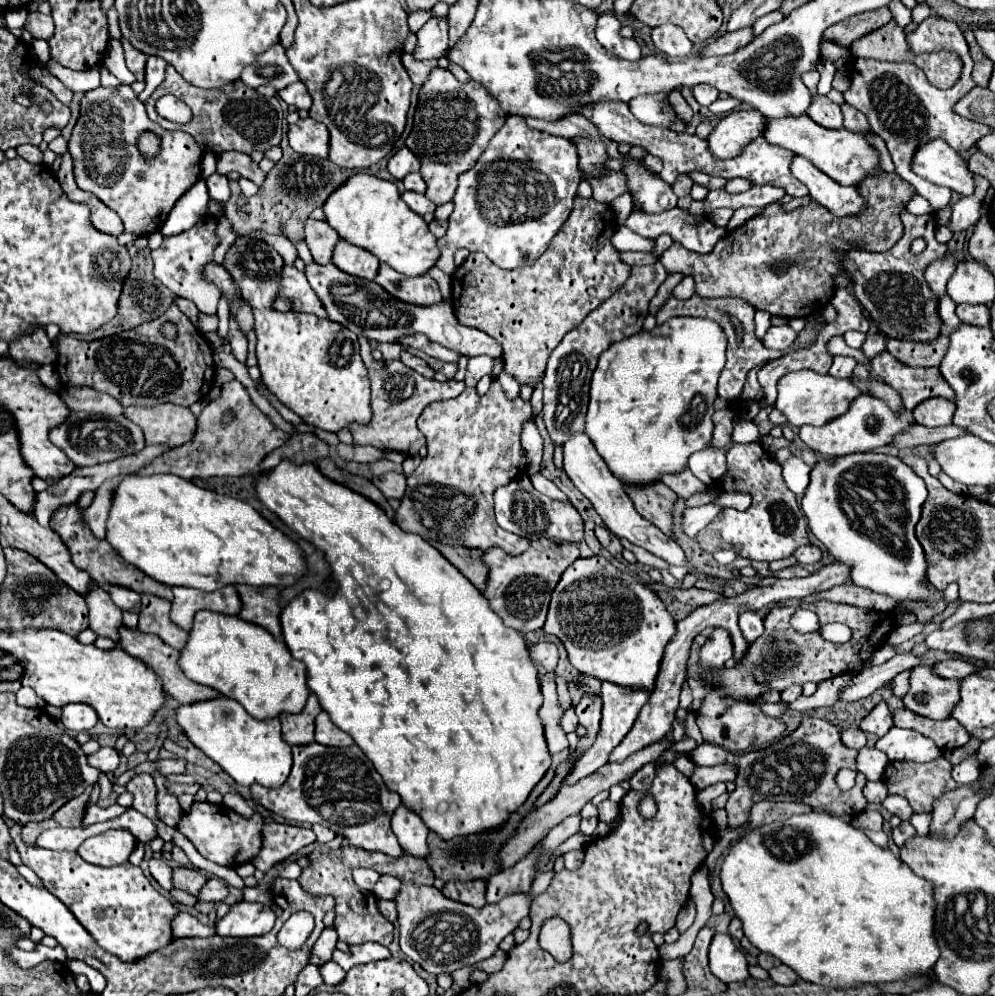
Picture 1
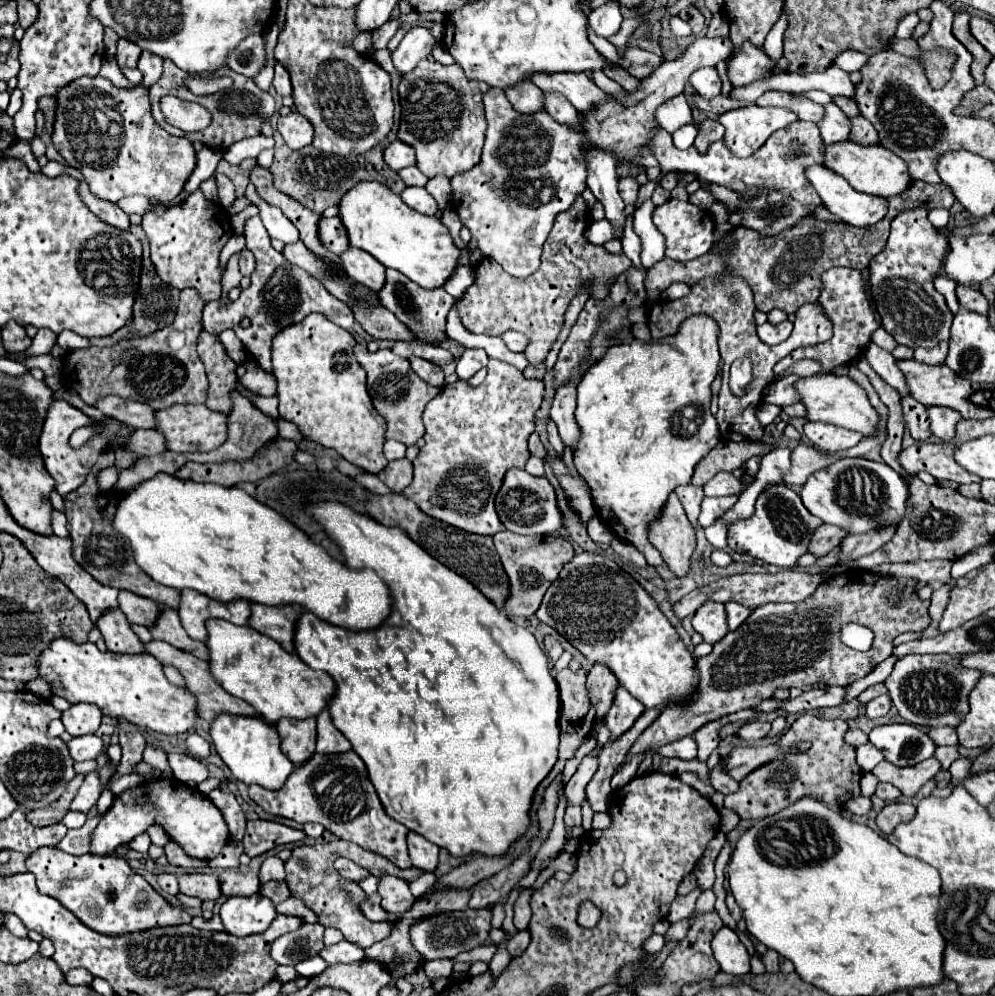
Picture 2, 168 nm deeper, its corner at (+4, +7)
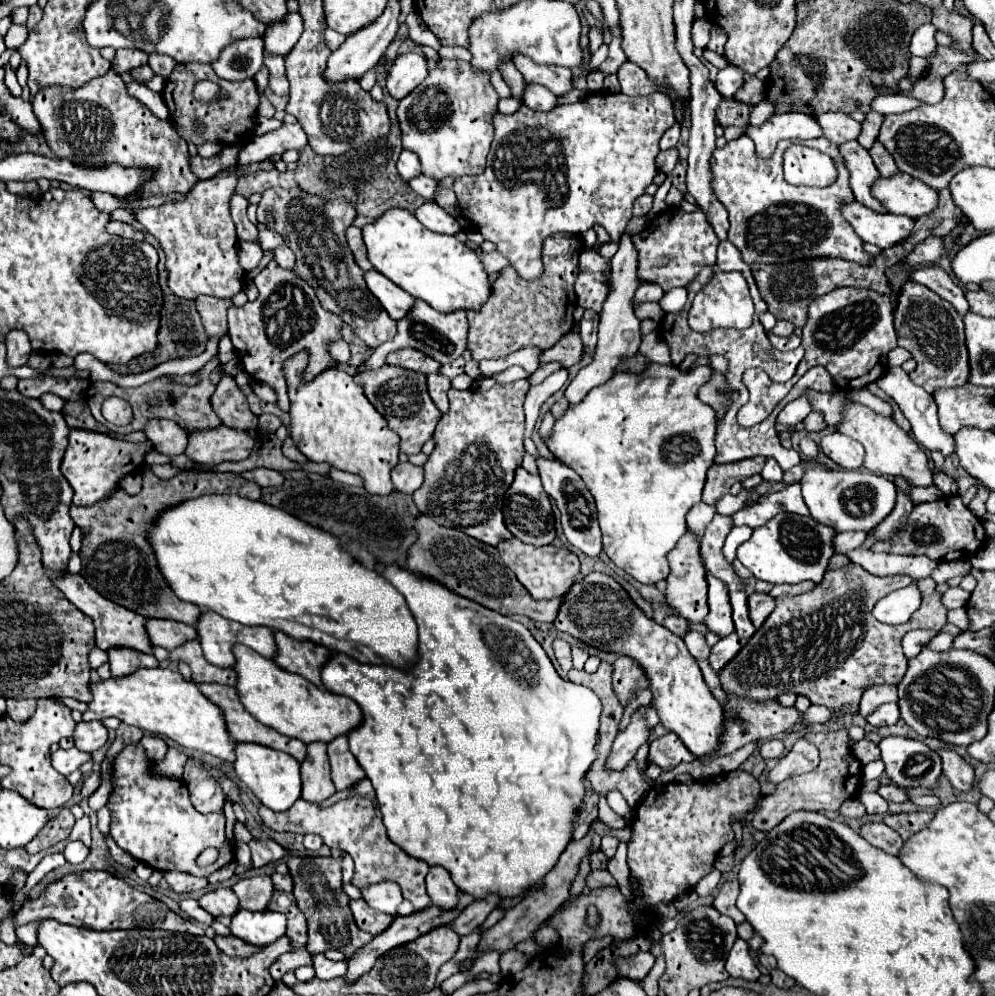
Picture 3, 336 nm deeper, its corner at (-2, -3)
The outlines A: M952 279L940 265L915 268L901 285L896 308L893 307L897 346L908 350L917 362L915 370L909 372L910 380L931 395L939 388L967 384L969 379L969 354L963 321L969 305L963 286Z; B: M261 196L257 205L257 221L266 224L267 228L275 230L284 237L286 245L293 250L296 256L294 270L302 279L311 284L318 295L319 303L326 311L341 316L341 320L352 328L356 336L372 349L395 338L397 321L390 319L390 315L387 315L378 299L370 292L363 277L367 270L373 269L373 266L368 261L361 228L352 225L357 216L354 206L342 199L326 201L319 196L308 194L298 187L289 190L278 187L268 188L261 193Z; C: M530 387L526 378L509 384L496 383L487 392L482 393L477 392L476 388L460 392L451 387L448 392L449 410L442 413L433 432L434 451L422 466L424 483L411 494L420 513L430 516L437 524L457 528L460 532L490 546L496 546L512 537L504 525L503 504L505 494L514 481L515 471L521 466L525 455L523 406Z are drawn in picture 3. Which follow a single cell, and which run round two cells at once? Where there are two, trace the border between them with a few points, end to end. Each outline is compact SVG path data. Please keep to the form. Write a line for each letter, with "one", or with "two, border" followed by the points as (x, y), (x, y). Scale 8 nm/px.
A: two, border (908, 279), (927, 286), (945, 299), (963, 316)
B: two, border (351, 224), (345, 230), (345, 239), (355, 263), (364, 272)
C: one

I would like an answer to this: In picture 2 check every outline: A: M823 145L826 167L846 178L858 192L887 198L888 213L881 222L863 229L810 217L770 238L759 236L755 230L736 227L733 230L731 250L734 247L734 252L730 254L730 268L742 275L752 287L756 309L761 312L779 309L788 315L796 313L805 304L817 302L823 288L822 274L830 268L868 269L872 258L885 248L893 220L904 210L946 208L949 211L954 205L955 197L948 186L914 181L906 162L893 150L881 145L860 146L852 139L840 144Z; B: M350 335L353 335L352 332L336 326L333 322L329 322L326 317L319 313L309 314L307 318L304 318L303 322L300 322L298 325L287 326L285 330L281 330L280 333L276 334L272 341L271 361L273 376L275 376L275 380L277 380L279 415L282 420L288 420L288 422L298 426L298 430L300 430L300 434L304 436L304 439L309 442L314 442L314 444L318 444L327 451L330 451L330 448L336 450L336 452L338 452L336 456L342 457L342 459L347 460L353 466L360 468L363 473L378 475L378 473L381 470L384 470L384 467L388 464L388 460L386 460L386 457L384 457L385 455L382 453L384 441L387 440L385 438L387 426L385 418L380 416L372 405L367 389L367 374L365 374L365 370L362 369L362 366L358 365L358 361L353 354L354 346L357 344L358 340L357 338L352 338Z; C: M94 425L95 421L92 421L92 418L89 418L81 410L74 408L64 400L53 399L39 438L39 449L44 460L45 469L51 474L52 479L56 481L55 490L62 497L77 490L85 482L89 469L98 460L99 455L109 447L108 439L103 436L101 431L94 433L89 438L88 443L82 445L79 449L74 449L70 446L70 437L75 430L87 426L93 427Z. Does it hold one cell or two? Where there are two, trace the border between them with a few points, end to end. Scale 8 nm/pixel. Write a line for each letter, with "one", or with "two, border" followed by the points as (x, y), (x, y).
A: two, border (915, 181), (905, 192), (887, 198)
B: one
C: one

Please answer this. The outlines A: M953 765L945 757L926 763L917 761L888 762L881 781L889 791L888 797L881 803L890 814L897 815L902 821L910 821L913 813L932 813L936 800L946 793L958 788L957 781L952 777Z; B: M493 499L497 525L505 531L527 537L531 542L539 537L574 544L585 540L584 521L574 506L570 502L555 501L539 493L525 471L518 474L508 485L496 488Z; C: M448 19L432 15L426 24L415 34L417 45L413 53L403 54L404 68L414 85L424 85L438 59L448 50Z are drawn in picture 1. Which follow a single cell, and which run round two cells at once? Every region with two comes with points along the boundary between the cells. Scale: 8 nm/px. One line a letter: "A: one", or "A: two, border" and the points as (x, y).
A: two, border (889, 794), (901, 796), (914, 812)
B: one
C: two, border (413, 53), (412, 55), (417, 59), (437, 59)

